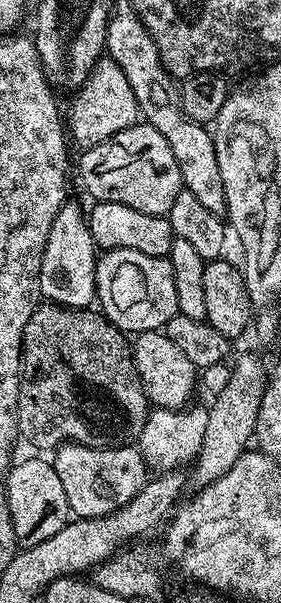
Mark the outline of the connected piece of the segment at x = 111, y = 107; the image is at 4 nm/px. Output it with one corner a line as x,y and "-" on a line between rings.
105,55
99,57
92,67
88,79
73,94
74,102
68,113
68,133
83,150
91,149
94,145
112,139
120,131
139,124
140,114
136,95
132,95
132,86
128,84
124,71
116,67
116,63

